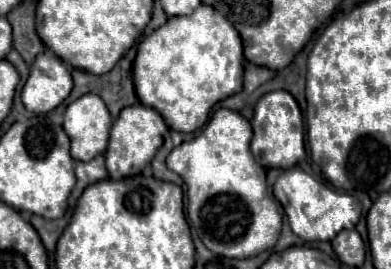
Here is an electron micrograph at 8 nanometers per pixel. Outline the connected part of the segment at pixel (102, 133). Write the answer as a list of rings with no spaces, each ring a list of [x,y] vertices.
[[[85,94],[69,104],[63,128],[71,138],[71,156],[87,162],[103,154],[109,142],[111,124],[113,120],[105,102],[95,94]]]

